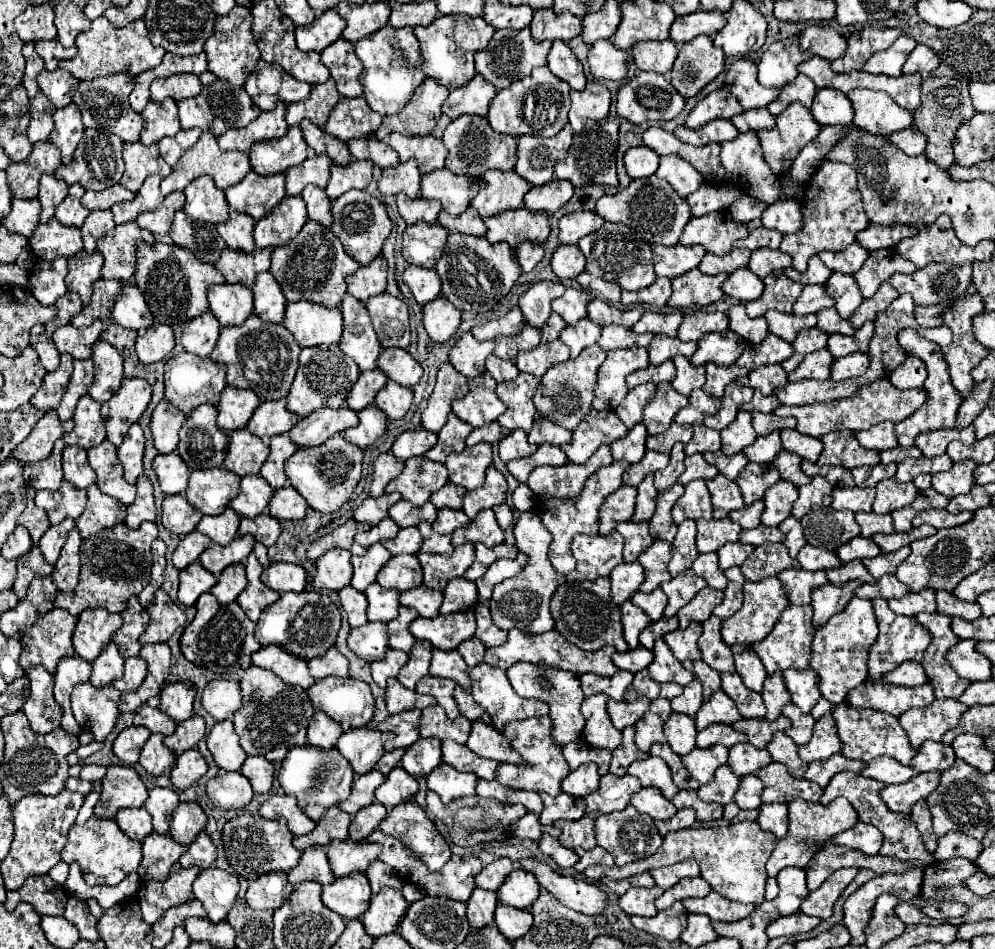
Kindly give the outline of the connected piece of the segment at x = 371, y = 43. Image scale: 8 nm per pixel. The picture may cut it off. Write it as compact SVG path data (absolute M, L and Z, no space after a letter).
M386 25L384 29L360 39L354 45L354 51L364 67L360 73L360 83L364 87L364 99L368 107L380 115L398 113L412 99L414 89L426 77L426 73L422 71L420 43L412 27L396 29L392 25Z

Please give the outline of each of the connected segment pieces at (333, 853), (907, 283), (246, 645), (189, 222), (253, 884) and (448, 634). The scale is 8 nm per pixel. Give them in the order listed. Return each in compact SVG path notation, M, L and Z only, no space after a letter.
M340 841L328 847L328 861L336 873L336 877L350 877L352 873L364 873L370 863L374 863L380 855L378 843L352 843Z
M932 263L912 275L896 273L890 283L898 293L910 293L916 305L934 305L944 299L958 299L972 281L972 267L948 267Z
M204 593L196 601L196 609L194 621L186 627L180 639L184 657L218 675L232 675L248 669L252 663L250 655L260 649L260 643L254 637L254 623L244 615L242 607L238 603L220 605L212 593Z
M184 211L176 213L174 223L170 227L170 237L172 243L192 251L196 259L210 265L216 263L216 259L226 247L224 239L218 235L216 225L208 221L194 221Z
M270 871L250 881L250 887L246 891L246 903L248 907L258 911L274 911L286 903L292 891L294 887L288 883L286 873Z
M438 615L432 619L418 617L410 623L410 633L416 639L430 641L436 649L452 651L464 639L474 637L476 619L472 615Z

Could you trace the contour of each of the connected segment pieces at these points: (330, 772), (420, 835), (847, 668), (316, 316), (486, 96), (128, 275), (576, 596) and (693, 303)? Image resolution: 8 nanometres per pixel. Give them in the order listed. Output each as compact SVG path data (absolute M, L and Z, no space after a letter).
M304 745L304 747L288 749L288 755L280 767L278 781L280 781L280 787L284 789L284 793L296 797L298 807L312 821L316 821L326 813L326 809L344 801L350 795L354 771L352 771L350 763L336 749L326 751L326 749L318 749L312 745Z
M414 801L396 805L380 825L380 831L390 837L398 835L410 851L428 863L430 871L440 871L452 857L444 837L436 831L424 809Z
M854 597L840 615L834 615L824 627L820 627L816 631L814 641L812 641L812 661L810 661L810 667L820 677L820 693L822 693L824 699L828 699L830 703L842 703L850 689L854 689L856 685L866 681L866 677L868 677L868 667L866 667L868 653L870 653L870 647L874 645L876 637L878 637L878 623L876 623L876 617L874 617L872 601L864 601L860 597Z
M308 301L288 303L284 327L296 337L300 347L338 343L342 337L342 311Z
M476 75L468 85L450 91L448 99L442 105L442 111L450 119L456 119L466 113L468 115L486 115L494 95L496 95L496 87L492 87L492 83L488 83L488 81L480 79L480 75Z
M134 221L116 225L106 239L100 239L98 251L104 255L102 277L128 283L136 271L136 251L140 243L154 243L150 231L140 229Z
M600 577L596 581L572 581L560 585L552 595L550 609L556 621L556 631L560 631L568 641L572 641L582 651L598 651L606 645L612 645L618 651L628 649L626 641L622 639L620 607L616 607L610 599L608 577Z
M690 269L688 273L672 279L672 297L668 305L674 309L702 309L724 297L722 283L726 273L704 275L700 269Z

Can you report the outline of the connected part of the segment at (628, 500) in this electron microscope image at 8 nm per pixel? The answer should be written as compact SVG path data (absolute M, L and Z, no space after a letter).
M622 485L604 503L604 511L600 517L602 521L600 533L610 535L610 531L614 531L620 521L630 521L634 515L634 507L636 507L636 487Z

